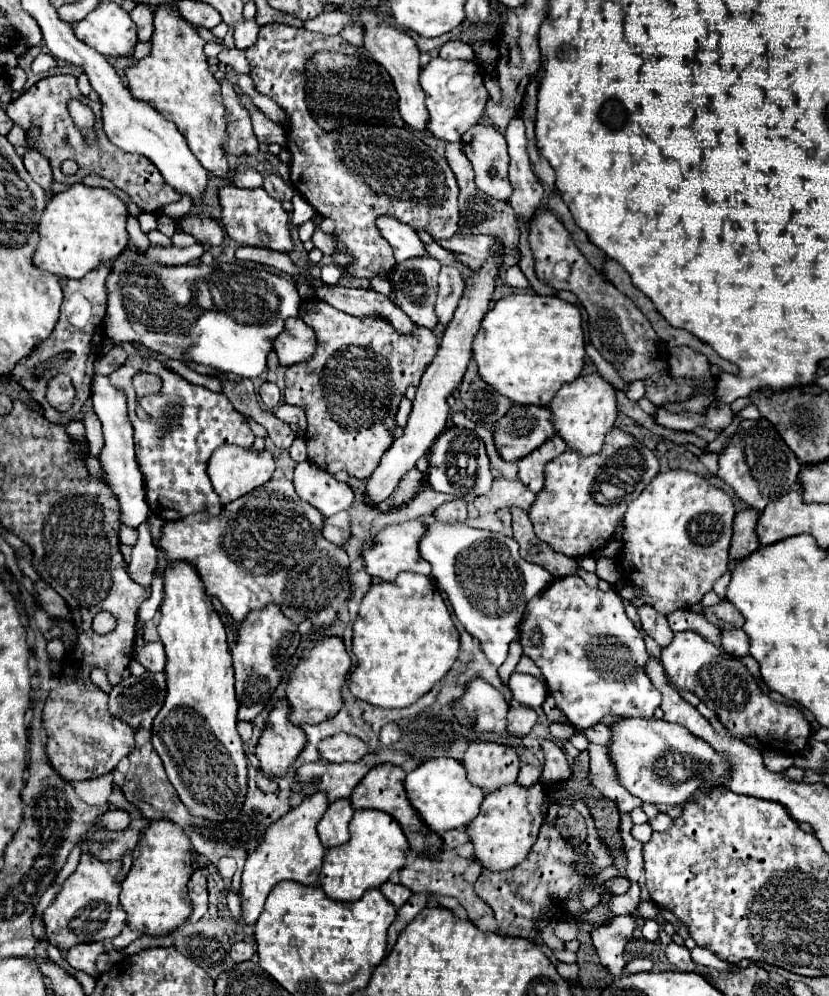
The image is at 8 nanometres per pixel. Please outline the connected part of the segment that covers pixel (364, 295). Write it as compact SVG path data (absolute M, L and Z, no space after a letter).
M312 285L316 299L328 301L332 307L346 311L350 315L382 315L382 319L390 319L394 329L402 333L410 333L416 325L386 297L370 289L352 289L340 285Z

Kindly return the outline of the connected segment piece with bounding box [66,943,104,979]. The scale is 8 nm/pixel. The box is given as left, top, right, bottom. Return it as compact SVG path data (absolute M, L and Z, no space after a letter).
M86 943L86 945L76 945L66 953L66 961L72 969L84 971L90 977L98 977L98 973L92 973L92 965L96 963L96 957L104 951L102 943Z

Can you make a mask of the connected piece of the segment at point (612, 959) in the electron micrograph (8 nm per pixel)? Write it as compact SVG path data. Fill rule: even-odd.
M620 915L610 921L610 925L602 925L592 931L592 941L598 951L600 963L612 977L620 977L624 973L626 961L622 959L624 945L632 937L636 921L630 915Z

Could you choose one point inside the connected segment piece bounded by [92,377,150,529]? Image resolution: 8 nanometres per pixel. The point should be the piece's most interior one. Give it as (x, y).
(119, 470)

